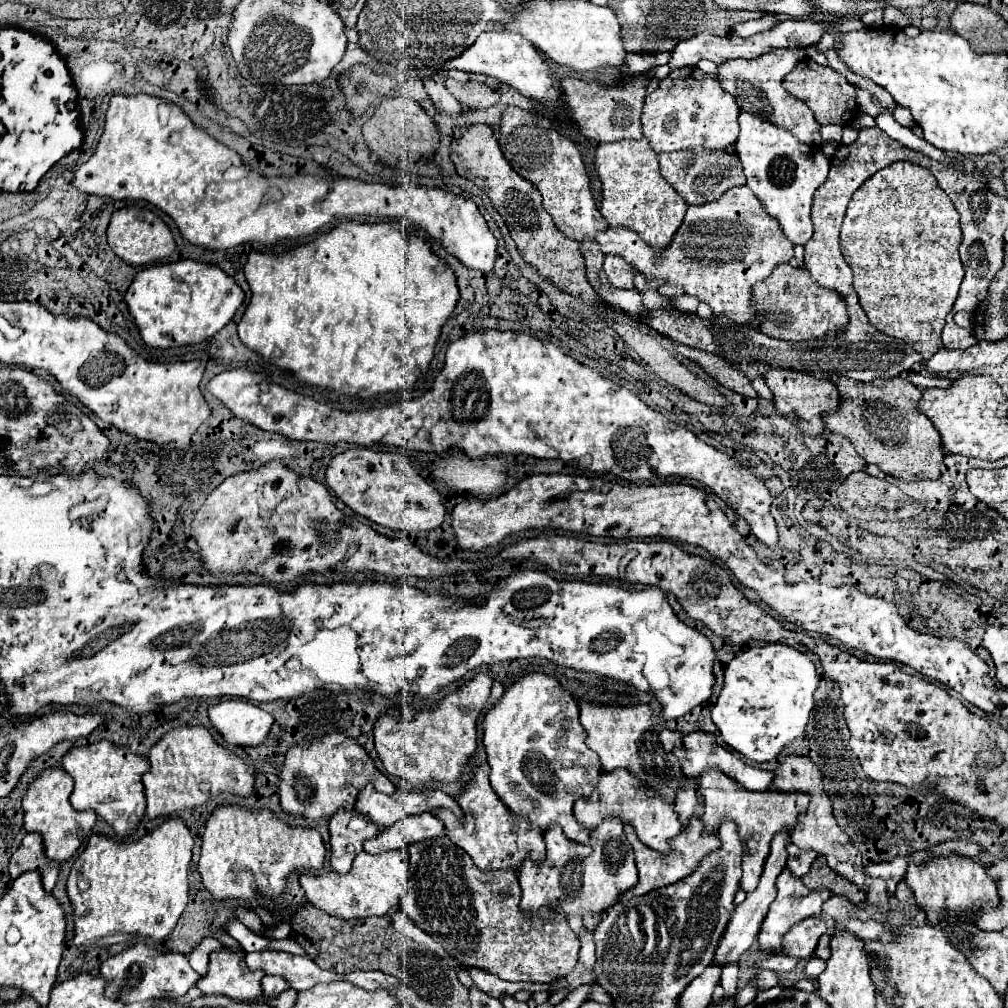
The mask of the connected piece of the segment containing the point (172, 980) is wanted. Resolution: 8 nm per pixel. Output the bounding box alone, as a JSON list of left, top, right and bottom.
[101,943,199,1003]

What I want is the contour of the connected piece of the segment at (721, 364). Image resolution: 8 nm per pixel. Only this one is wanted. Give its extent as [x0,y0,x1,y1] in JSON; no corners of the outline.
[675,345,757,397]

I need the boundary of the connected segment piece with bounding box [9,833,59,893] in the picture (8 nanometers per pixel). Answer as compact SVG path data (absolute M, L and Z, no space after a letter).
M27 833L19 845L19 849L11 855L11 861L9 861L9 873L11 873L11 879L19 877L21 873L25 871L39 871L41 877L43 877L43 887L45 891L53 891L55 887L55 881L57 881L57 875L59 875L59 863L51 861L45 857L45 849L43 849L43 839L41 835L37 833Z

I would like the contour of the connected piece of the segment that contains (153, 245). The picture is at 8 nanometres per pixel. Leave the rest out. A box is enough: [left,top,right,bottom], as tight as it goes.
[107,205,175,265]

